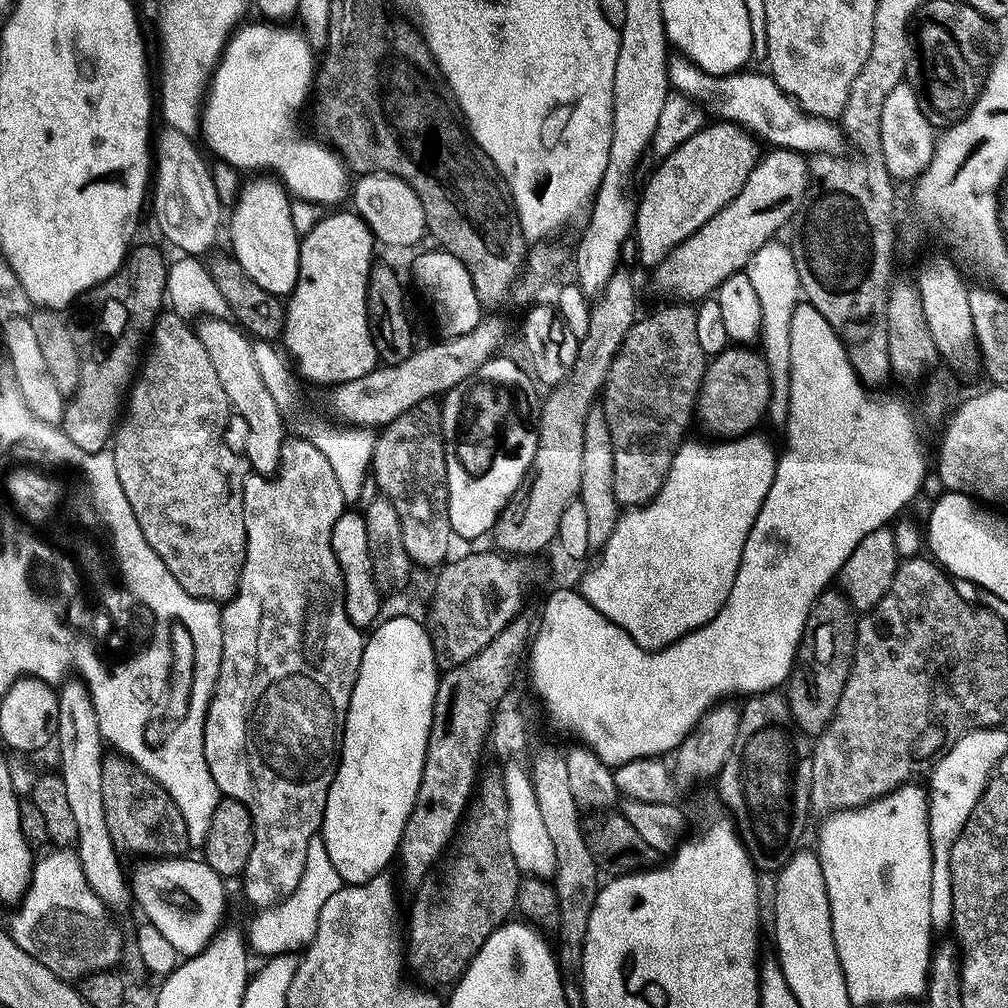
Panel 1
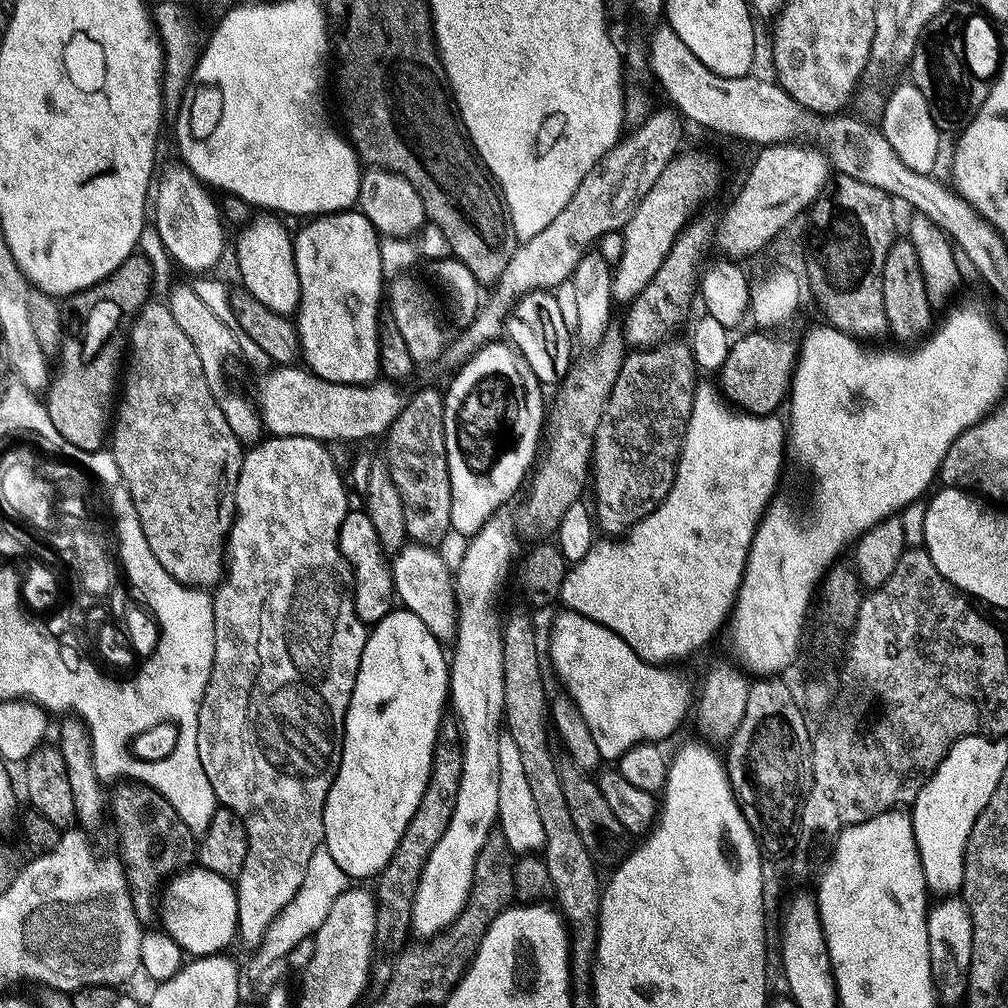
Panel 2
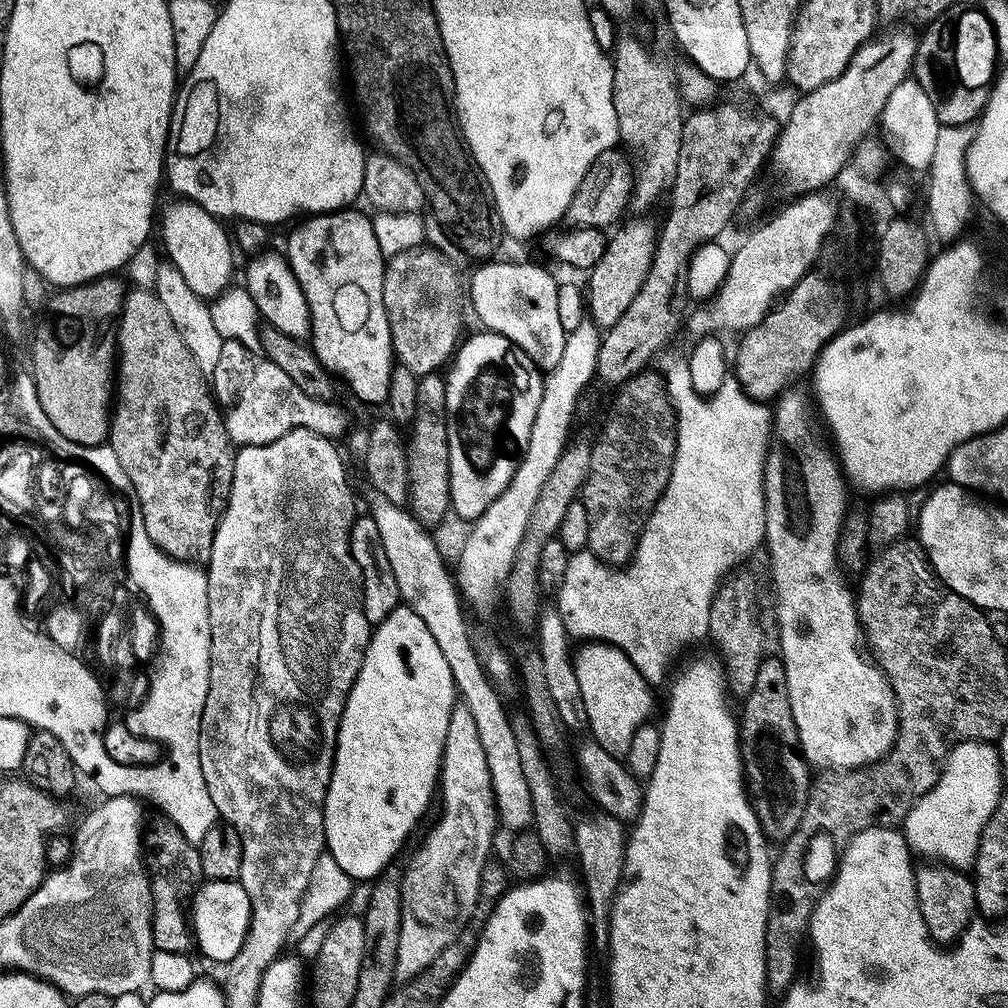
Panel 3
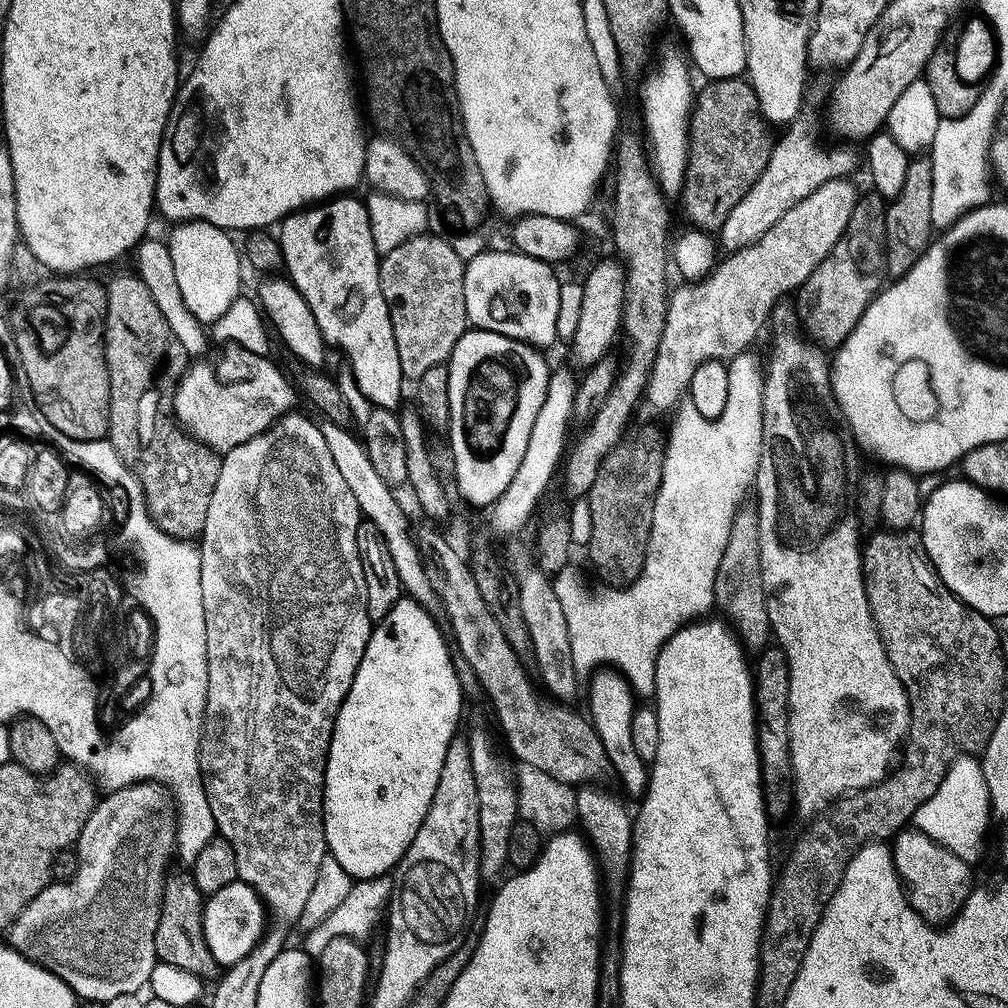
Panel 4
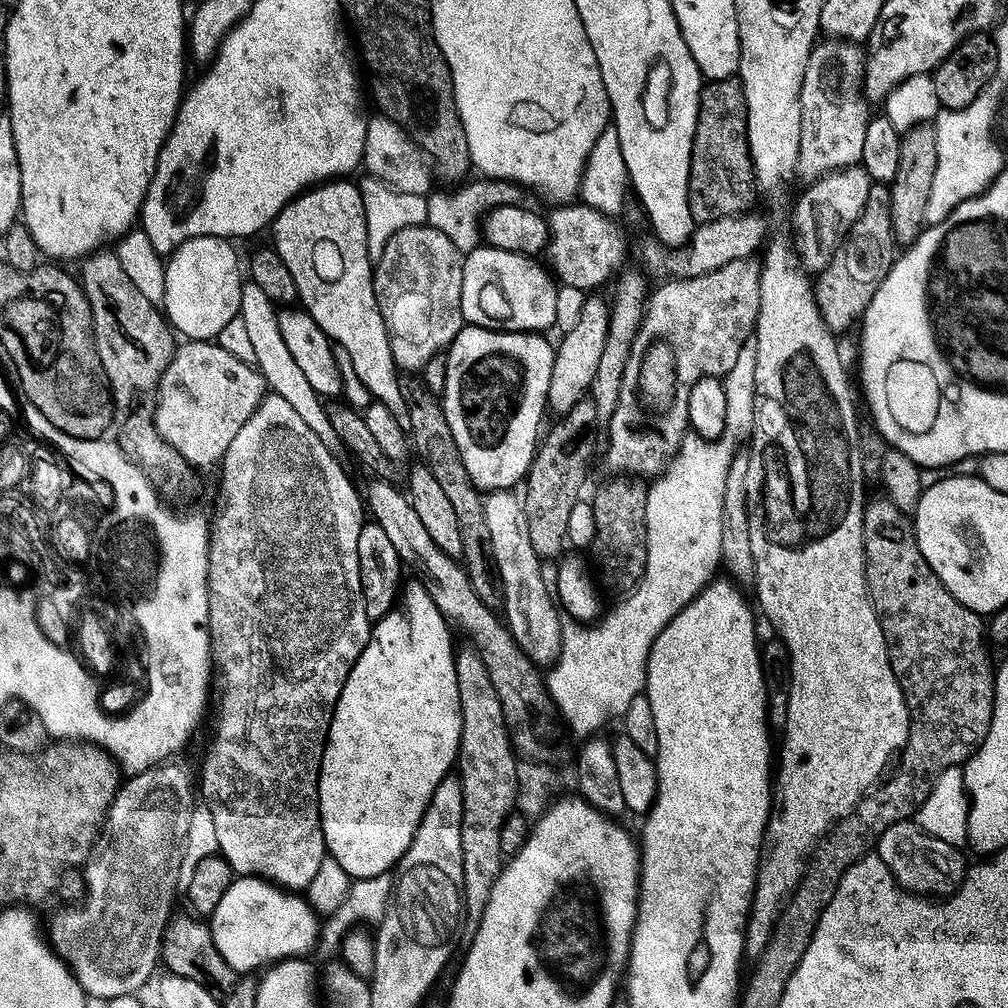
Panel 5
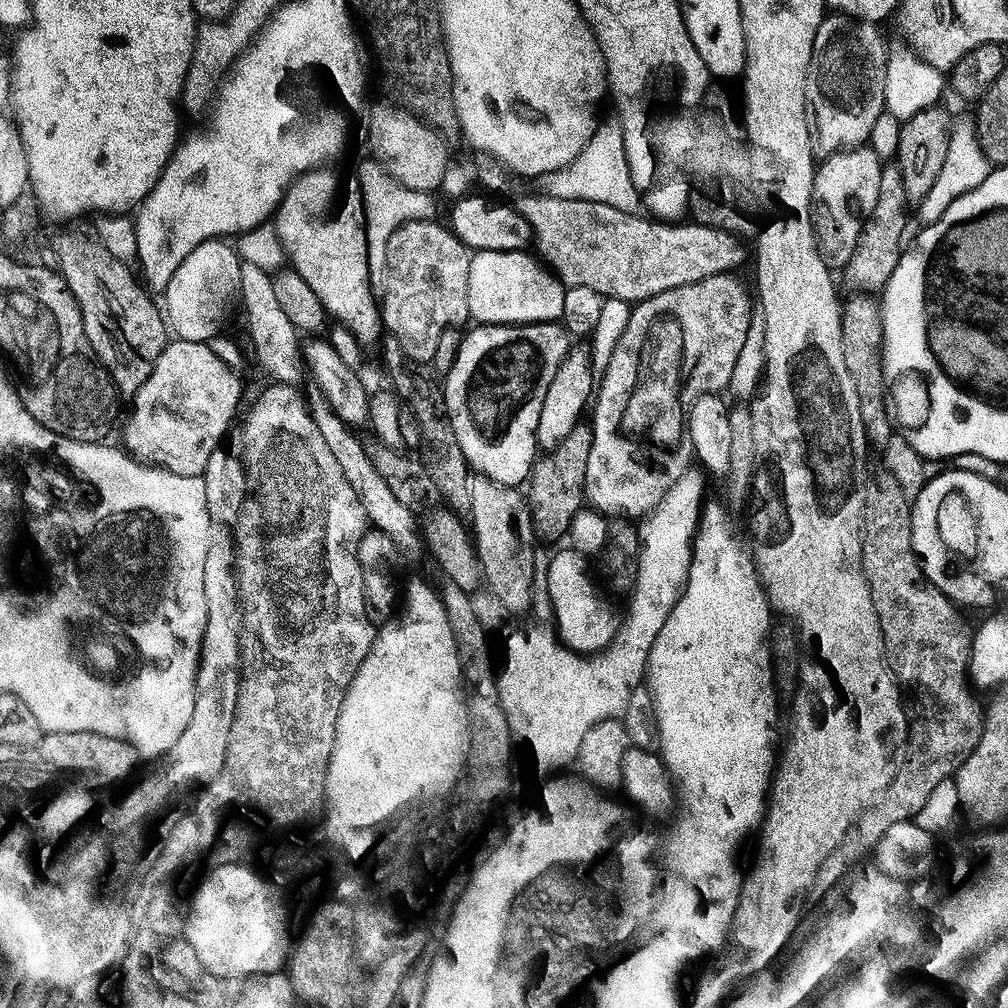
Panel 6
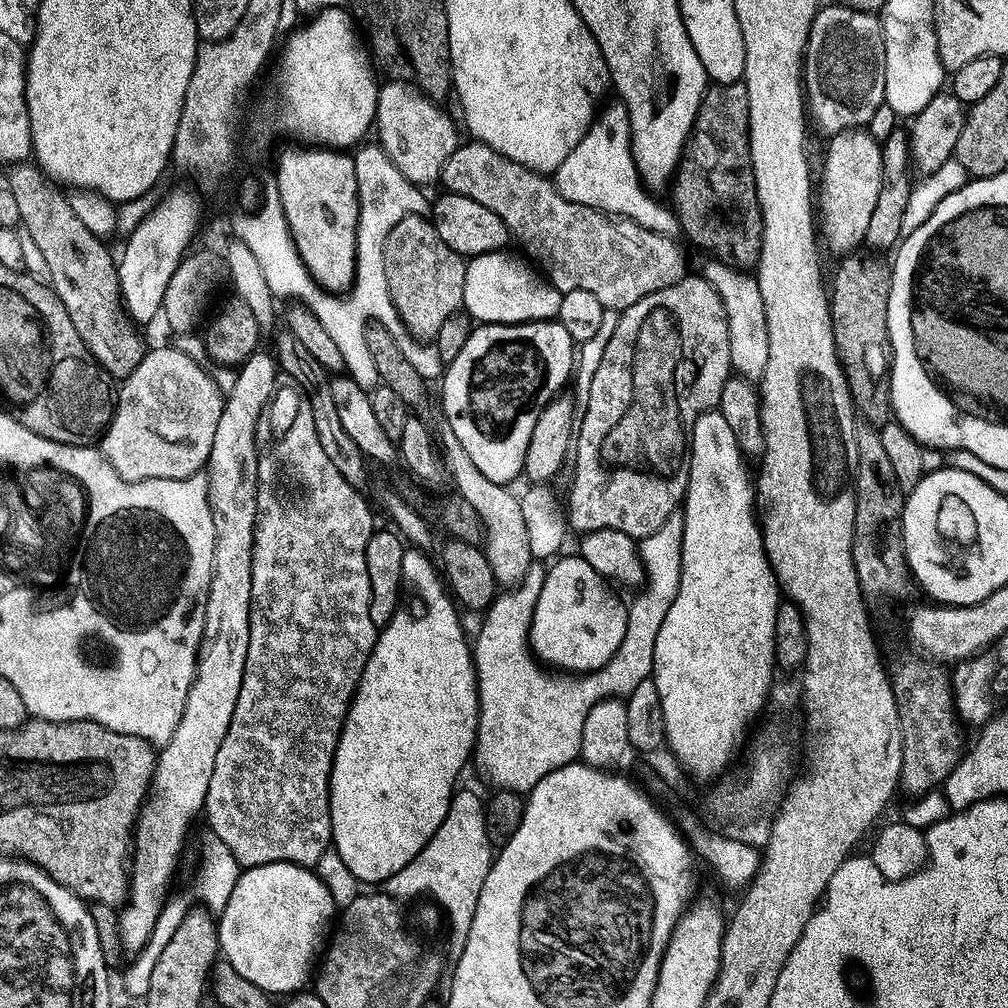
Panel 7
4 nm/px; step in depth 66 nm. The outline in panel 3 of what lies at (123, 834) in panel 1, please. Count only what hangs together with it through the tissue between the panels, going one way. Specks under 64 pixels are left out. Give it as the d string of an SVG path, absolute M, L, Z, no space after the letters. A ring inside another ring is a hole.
M163 823L154 825L152 829L149 827L142 840L146 849L147 867L149 864L153 868L153 872L150 872L152 942L162 951L187 953L188 947L190 949L193 947L194 937L190 931L189 917L186 915L186 904L185 901L184 904L180 901L180 895L184 891L187 893L201 875L200 849L184 837L182 830L176 824Z

